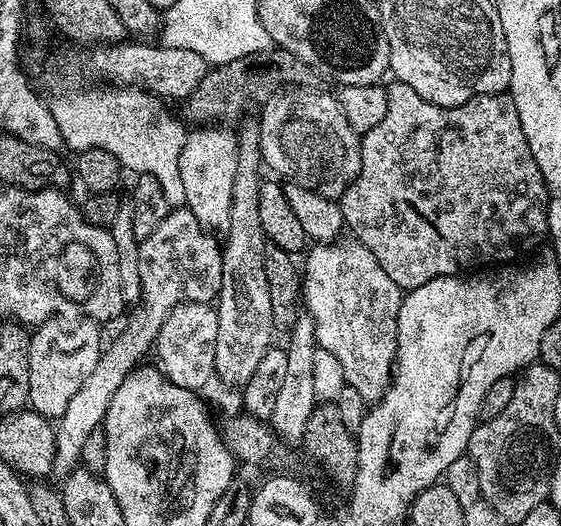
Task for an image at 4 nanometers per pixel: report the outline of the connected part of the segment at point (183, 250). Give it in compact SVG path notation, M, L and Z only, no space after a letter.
M178 206L167 211L166 217L147 232L150 233L138 245L142 298L131 311L135 312L131 314L126 329L111 344L109 341L103 347L102 357L96 362L92 374L84 378L80 390L76 390L72 402L68 402L68 410L57 417L53 471L59 473L59 477L67 477L79 467L80 449L84 447L88 434L103 427L112 394L116 394L124 378L128 378L128 374L132 374L143 363L142 356L149 352L151 355L167 314L188 300L210 304L222 288L222 248L189 208Z

